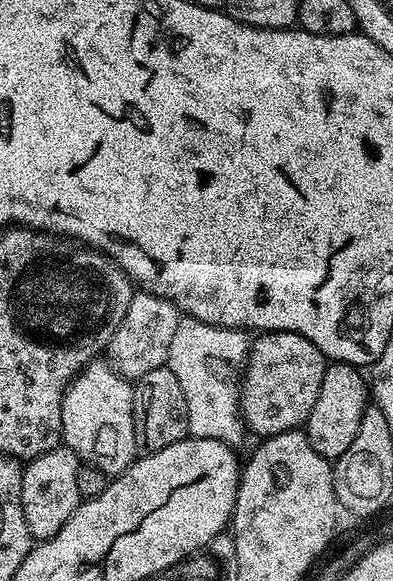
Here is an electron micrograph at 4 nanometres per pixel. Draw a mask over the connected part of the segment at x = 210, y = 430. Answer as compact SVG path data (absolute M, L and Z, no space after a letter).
M183 315L173 341L169 343L166 366L175 372L181 391L185 391L185 407L189 411L188 434L239 447L245 434L239 394L243 370L247 367L248 334L242 329L226 329Z

